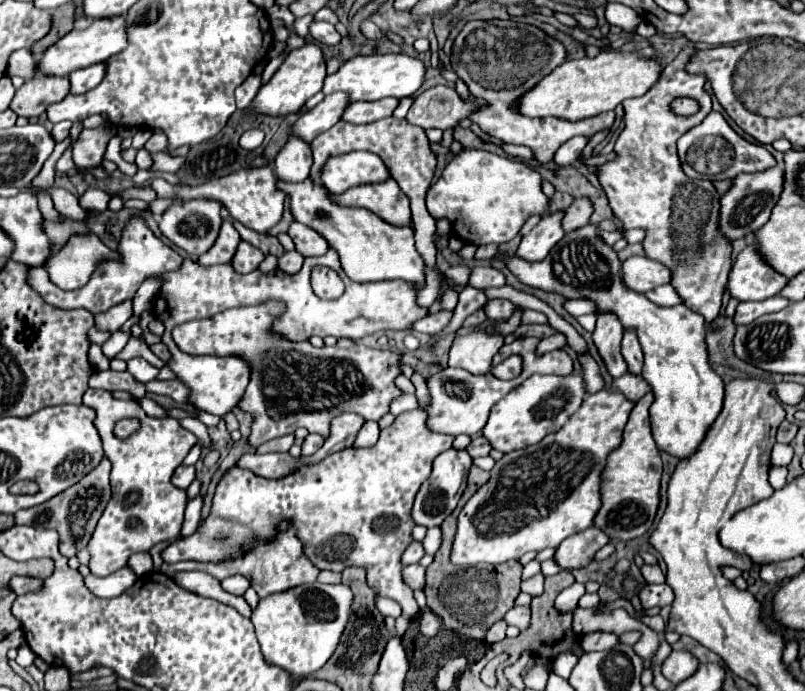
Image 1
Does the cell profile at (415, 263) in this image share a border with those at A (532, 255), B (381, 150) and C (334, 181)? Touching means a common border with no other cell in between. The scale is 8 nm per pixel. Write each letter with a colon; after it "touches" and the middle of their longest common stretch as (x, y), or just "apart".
A: apart
B: touches (416, 246)
C: touches (326, 189)

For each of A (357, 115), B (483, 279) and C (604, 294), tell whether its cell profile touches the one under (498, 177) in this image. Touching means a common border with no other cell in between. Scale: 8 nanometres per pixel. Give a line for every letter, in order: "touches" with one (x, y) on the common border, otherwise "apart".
A: apart
B: apart
C: touches (488, 244)

